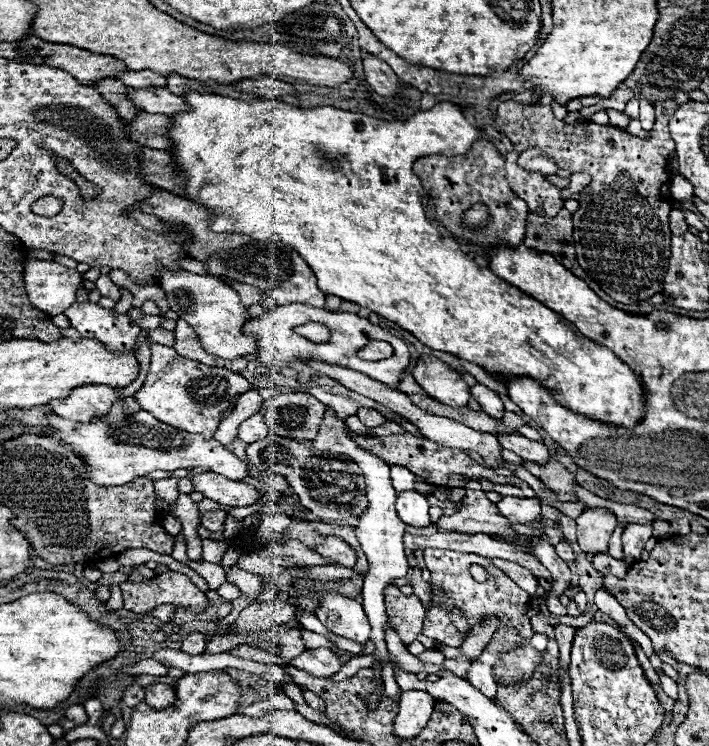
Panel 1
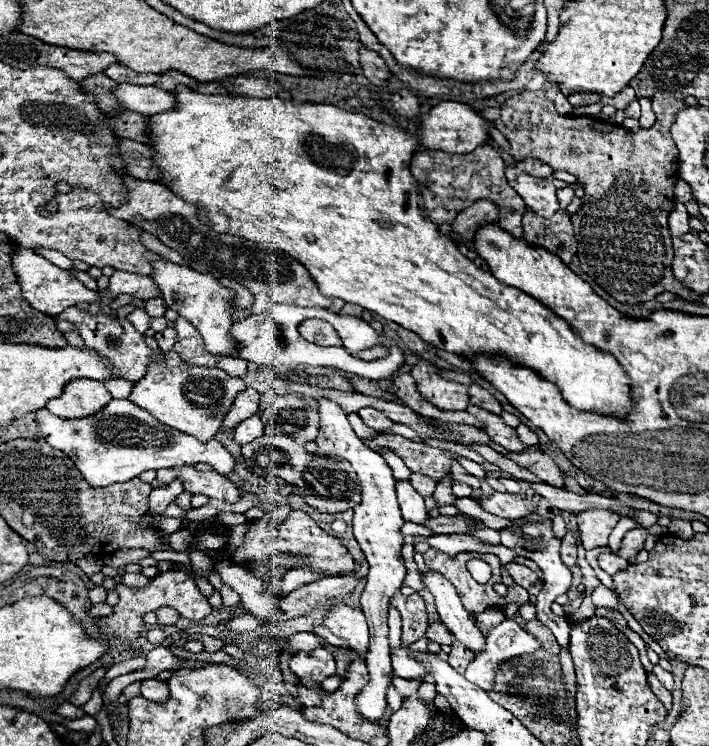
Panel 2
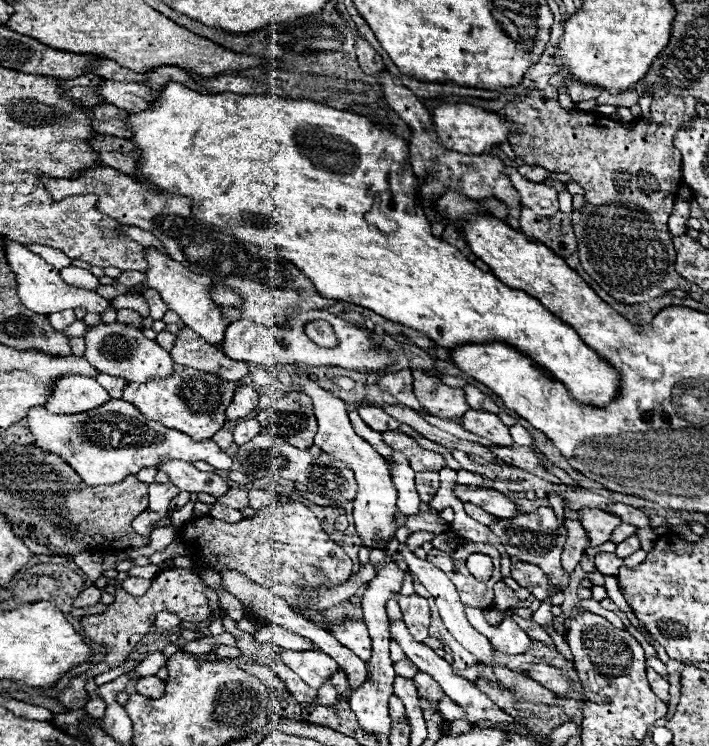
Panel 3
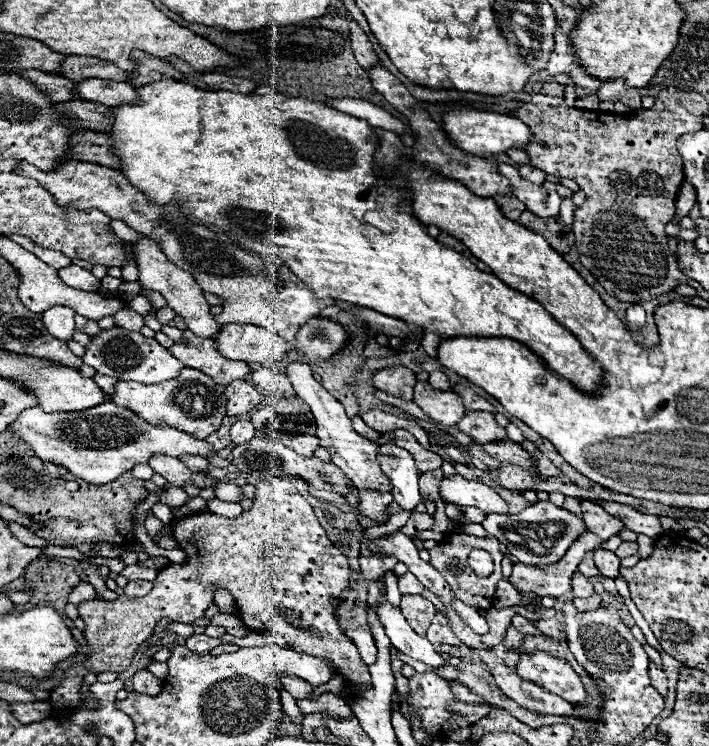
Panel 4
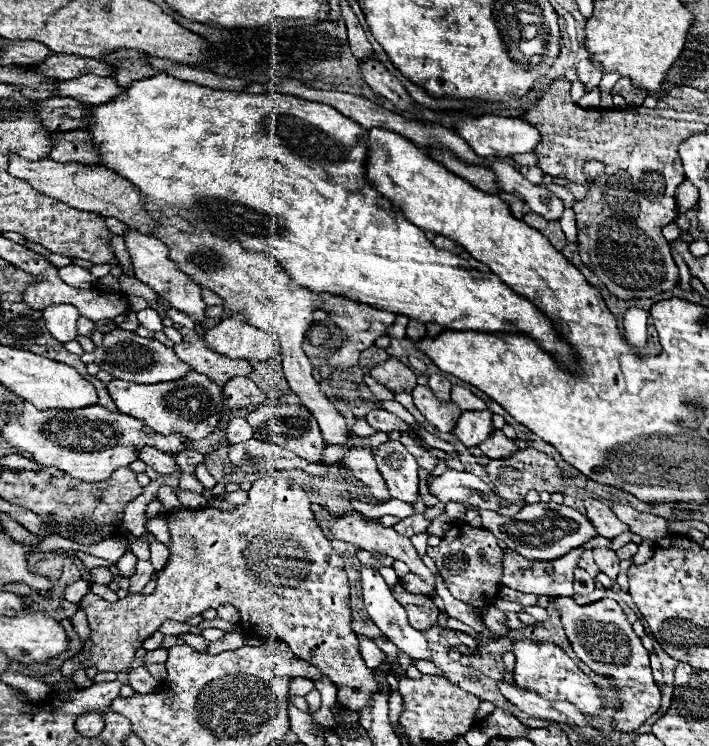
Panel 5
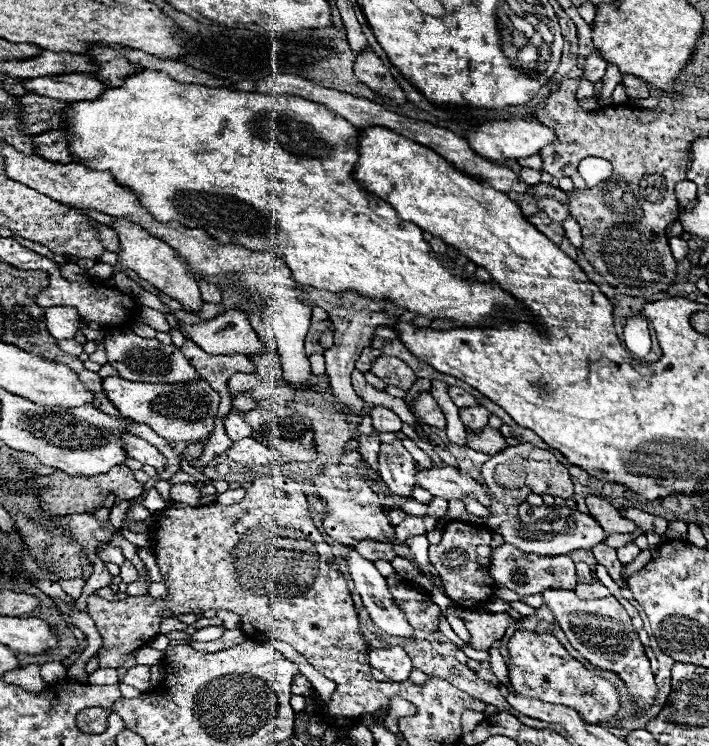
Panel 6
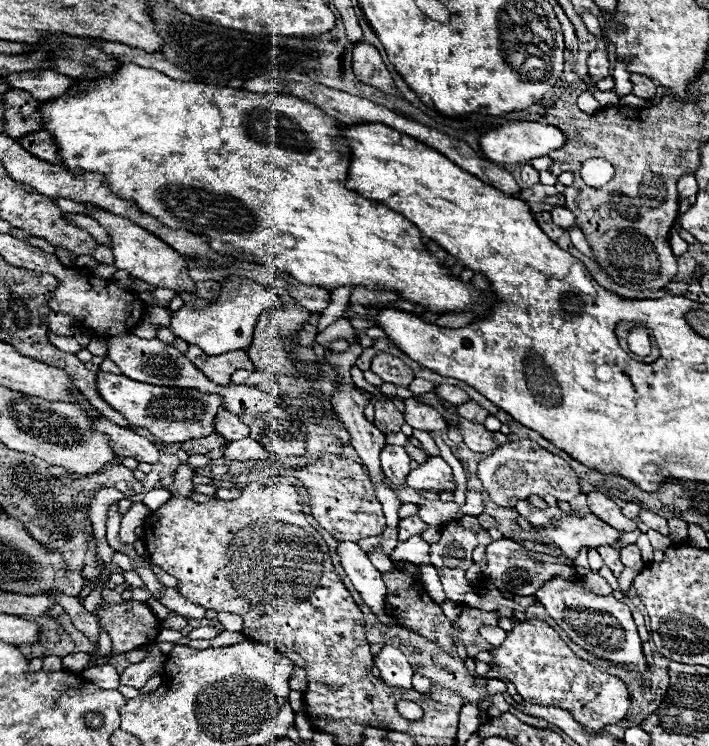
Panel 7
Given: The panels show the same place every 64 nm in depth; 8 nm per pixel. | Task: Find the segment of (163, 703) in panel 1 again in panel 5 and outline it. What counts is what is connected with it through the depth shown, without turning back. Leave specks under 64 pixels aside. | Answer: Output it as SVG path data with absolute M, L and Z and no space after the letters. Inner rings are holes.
M140 666L130 672L130 686L138 694L152 694L158 690L158 680L154 680L150 672L144 666Z

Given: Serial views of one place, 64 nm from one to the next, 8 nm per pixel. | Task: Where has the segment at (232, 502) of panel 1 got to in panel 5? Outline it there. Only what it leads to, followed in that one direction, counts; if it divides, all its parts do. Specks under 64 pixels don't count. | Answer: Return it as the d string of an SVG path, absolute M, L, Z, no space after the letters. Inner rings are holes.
M142 448L140 450L140 460L146 462L146 466L154 468L158 474L174 474L176 472L176 462L172 456L156 450L156 448Z

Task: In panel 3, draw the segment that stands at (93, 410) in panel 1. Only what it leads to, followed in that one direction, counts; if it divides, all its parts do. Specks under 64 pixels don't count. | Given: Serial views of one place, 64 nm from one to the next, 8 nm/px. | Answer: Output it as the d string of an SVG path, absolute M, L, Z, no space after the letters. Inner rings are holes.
M70 374L54 384L54 394L46 402L46 410L52 414L90 412L108 400L110 394L94 378Z

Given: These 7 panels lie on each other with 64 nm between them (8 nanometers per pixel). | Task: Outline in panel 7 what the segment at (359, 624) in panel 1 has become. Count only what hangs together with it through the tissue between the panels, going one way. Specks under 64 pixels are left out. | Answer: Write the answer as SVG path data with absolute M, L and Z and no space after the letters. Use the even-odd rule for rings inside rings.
M384 646L376 656L374 656L376 668L382 672L384 682L394 688L410 690L412 688L412 666L408 664L406 656L392 646Z

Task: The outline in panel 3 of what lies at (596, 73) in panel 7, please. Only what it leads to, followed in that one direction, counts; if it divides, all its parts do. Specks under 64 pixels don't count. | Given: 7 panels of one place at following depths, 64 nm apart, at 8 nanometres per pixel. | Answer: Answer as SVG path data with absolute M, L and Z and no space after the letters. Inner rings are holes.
M566 80L566 88L568 88L568 96L572 98L572 102L588 102L588 100L596 100L600 96L600 88L596 86L586 86L574 80Z

